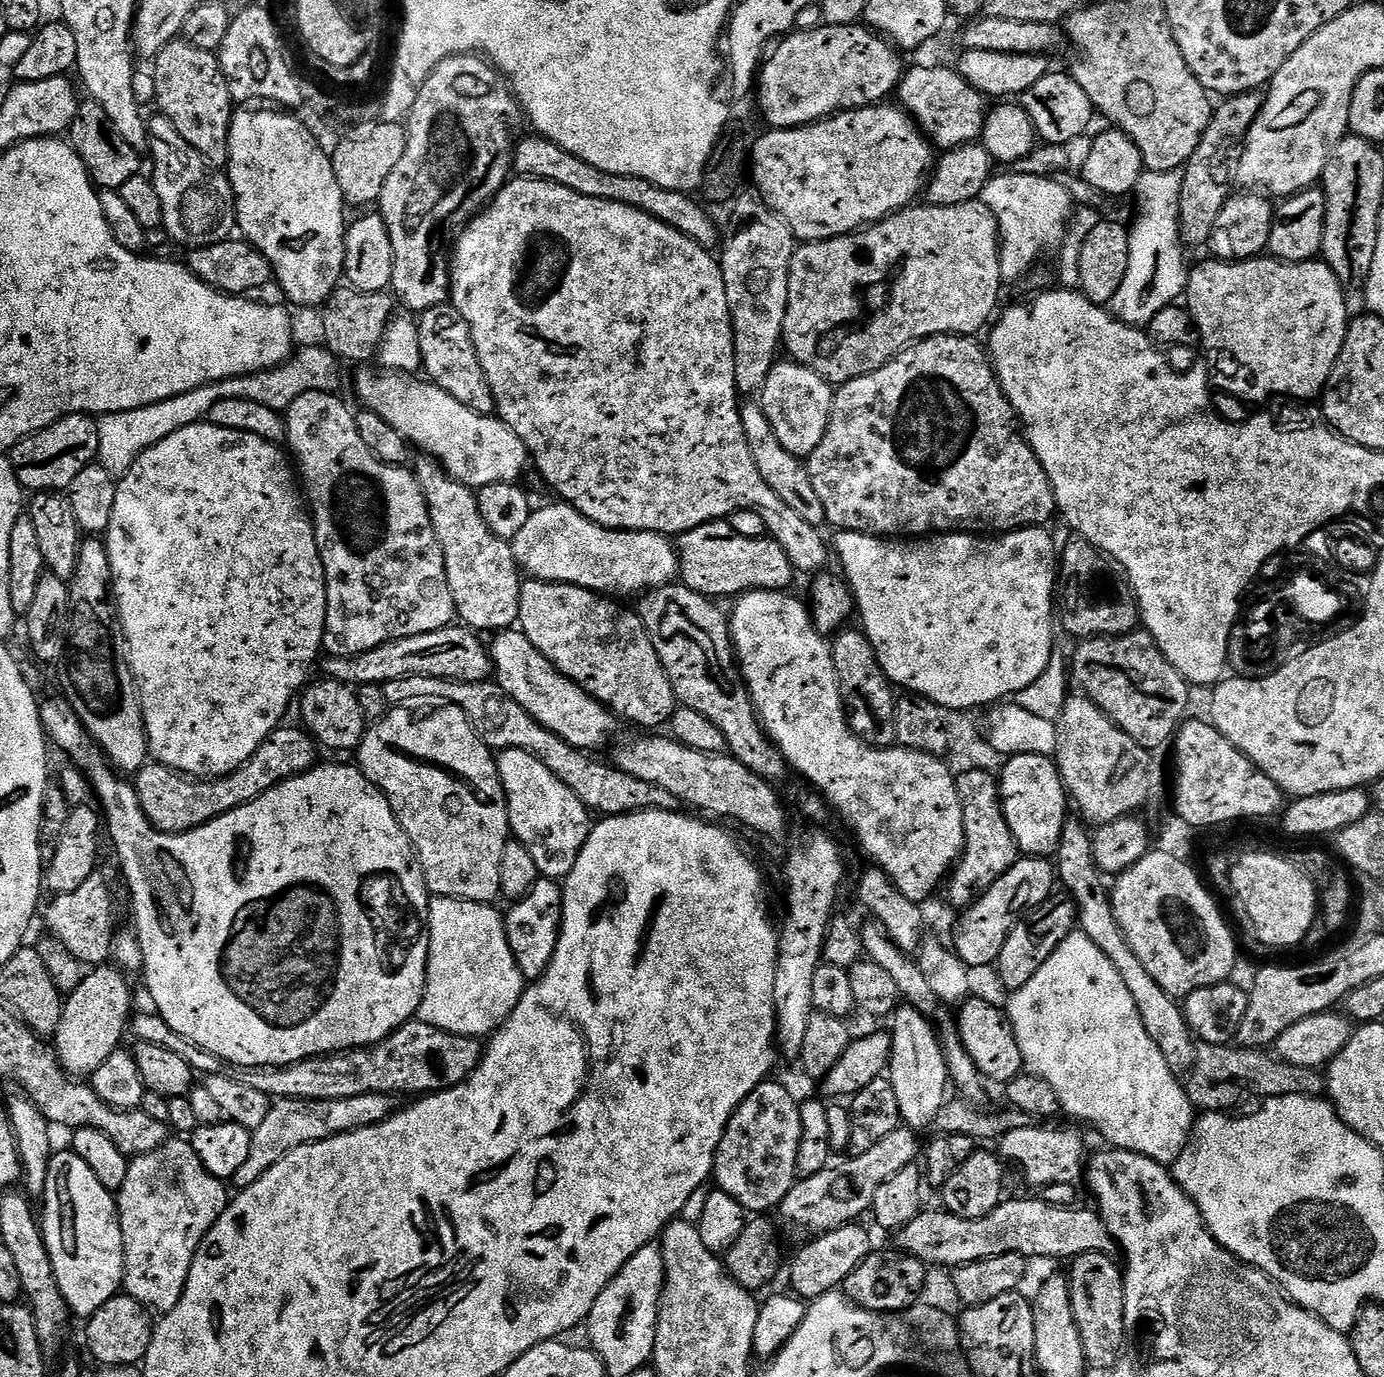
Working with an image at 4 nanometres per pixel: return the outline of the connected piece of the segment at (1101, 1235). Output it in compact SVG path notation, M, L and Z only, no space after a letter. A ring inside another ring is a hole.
M1020 1198L1018 1200L1005 1199L1001 1201L993 1211L985 1218L962 1219L947 1210L924 1210L914 1218L913 1222L906 1227L899 1229L897 1247L910 1256L918 1258L925 1265L950 1266L957 1268L974 1261L982 1261L990 1257L998 1257L1006 1253L1018 1253L1028 1260L1034 1258L1050 1258L1052 1260L1071 1261L1073 1256L1082 1254L1106 1254L1112 1256L1117 1251L1116 1240L1110 1234L1106 1222L1101 1218L1099 1212L1091 1207L1080 1208L1059 1208L1045 1202L1042 1198L1030 1200Z

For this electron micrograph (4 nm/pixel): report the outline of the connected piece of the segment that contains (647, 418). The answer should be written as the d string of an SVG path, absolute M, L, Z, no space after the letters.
M512 178L496 199L459 233L450 256L450 302L470 326L482 370L496 399L495 415L510 426L518 438L522 438L534 468L544 475L545 482L560 495L557 497L563 503L571 504L598 526L626 532L652 531L669 538L678 538L683 532L694 530L711 520L731 517L733 512L743 508L755 508L762 518L766 518L768 536L786 550L797 573L823 573L827 569L824 567L828 564L828 556L830 560L829 541L828 544L824 541L817 525L806 522L806 518L790 510L790 506L786 506L786 502L782 502L782 498L766 486L758 474L754 454L750 454L740 417L742 400L734 378L732 315L726 300L720 262L712 255L709 249L696 244L686 234L634 206L602 198L586 198L586 194L578 194L549 180Z

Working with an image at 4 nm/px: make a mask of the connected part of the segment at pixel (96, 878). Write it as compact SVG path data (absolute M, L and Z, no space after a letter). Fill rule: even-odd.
M93 874L78 886L78 890L70 890L70 894L62 894L53 899L44 920L48 923L47 931L74 954L82 963L89 966L100 966L113 953L114 929L112 930L112 911L116 904L112 901L112 892L100 874Z

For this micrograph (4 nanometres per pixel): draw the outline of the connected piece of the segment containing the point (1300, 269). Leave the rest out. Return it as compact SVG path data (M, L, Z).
M1208 258L1205 264L1188 273L1186 308L1198 333L1199 343L1208 351L1210 380L1224 392L1256 404L1267 396L1293 396L1296 400L1319 397L1328 385L1338 354L1348 333L1348 300L1334 270L1323 259L1291 264L1275 258L1251 260L1218 260Z

